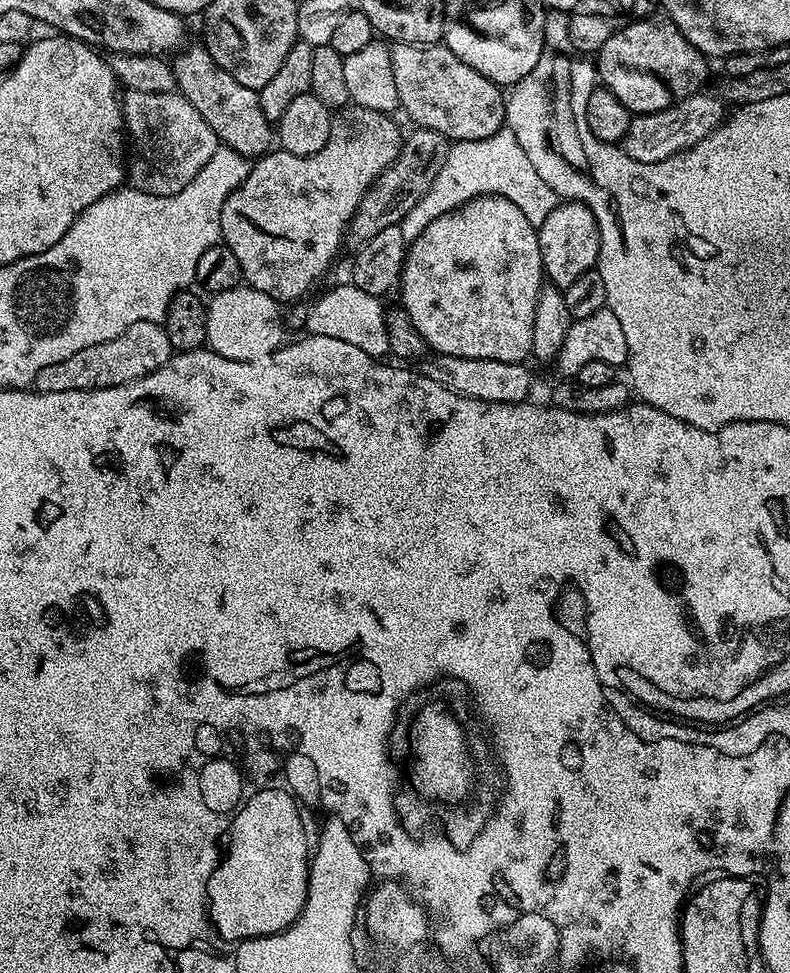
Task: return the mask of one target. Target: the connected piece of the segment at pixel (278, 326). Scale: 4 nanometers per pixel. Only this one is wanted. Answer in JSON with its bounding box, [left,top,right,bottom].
[205,284,285,361]

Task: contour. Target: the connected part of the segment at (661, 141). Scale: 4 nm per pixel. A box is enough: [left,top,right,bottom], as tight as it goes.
[622,90,726,162]

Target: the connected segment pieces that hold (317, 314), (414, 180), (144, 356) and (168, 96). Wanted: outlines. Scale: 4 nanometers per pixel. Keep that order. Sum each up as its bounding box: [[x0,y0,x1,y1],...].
[[308,282,389,358],[346,126,450,250],[35,322,174,392],[122,91,218,194]]

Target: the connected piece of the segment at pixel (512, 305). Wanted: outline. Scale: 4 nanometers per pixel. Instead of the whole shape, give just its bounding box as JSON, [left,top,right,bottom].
[398,196,546,364]

